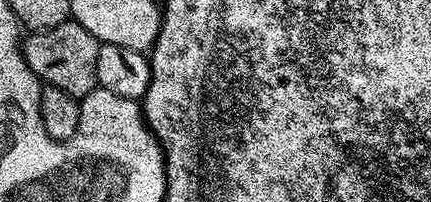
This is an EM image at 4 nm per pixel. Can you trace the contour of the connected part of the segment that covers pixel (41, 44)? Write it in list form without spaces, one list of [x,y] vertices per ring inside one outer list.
[[[68,20],[48,30],[36,30],[22,39],[21,49],[27,66],[43,86],[59,88],[76,100],[82,100],[90,90],[96,89],[97,52],[101,43],[81,24]]]

